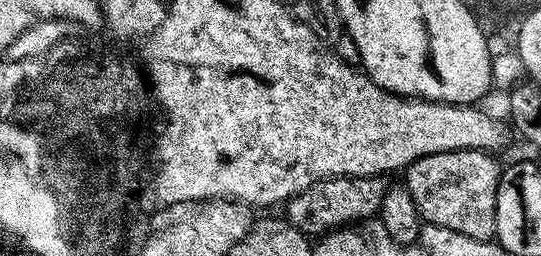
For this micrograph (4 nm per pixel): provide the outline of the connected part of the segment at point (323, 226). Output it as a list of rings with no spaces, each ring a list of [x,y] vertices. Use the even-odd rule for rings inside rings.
[[[343,175],[333,179],[323,179],[310,185],[298,197],[298,204],[304,210],[304,215],[291,216],[290,222],[299,231],[316,237],[345,225],[360,225],[363,219],[375,220],[383,205],[383,198],[389,189],[389,184],[379,175]],[[317,234],[317,235],[316,235]],[[316,235],[316,236],[315,236]]]

